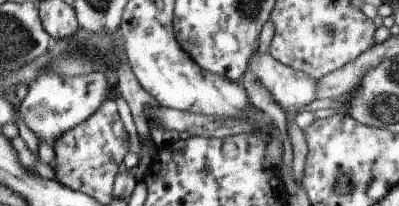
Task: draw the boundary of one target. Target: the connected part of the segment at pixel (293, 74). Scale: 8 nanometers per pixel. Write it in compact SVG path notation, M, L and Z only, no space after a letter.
M270 52L250 56L248 72L252 72L282 106L289 123L295 120L300 108L316 99L317 80L280 63Z

